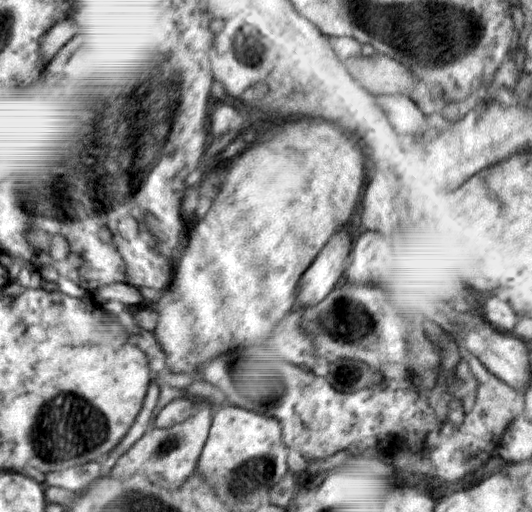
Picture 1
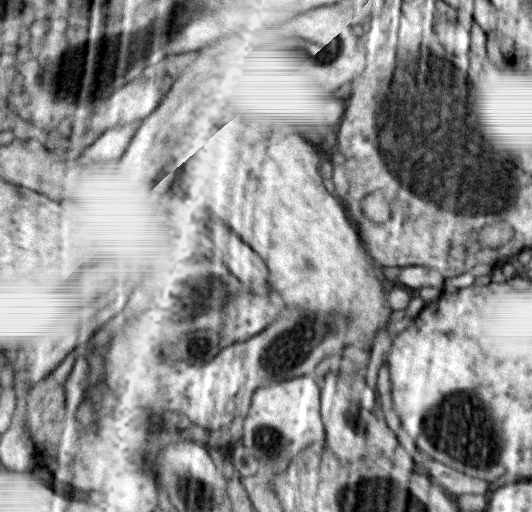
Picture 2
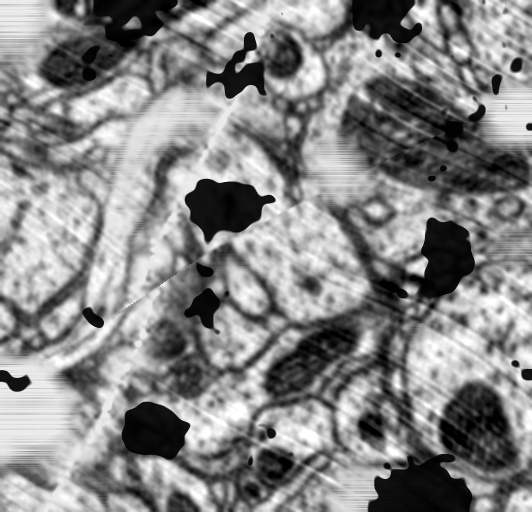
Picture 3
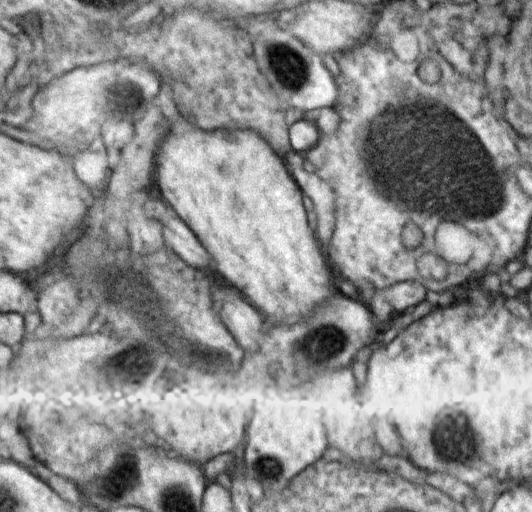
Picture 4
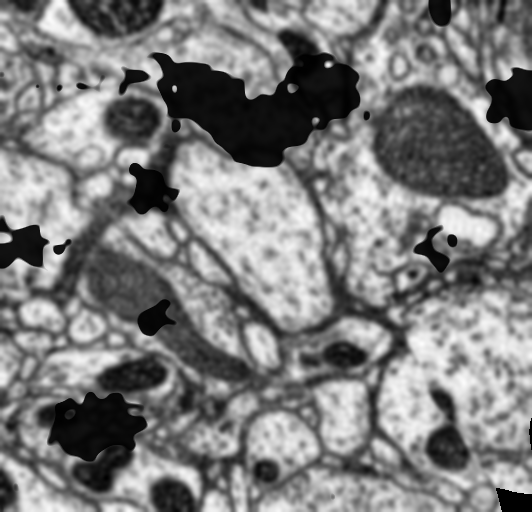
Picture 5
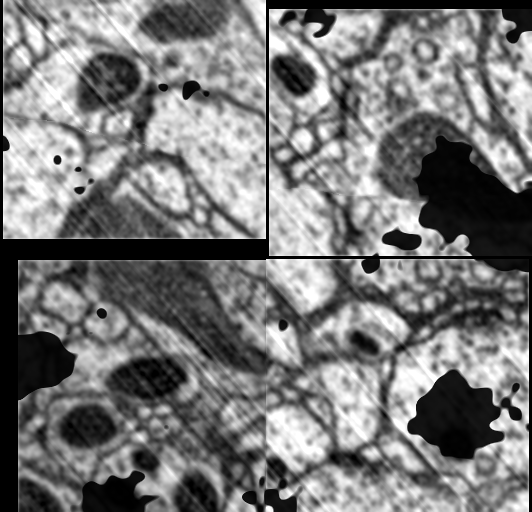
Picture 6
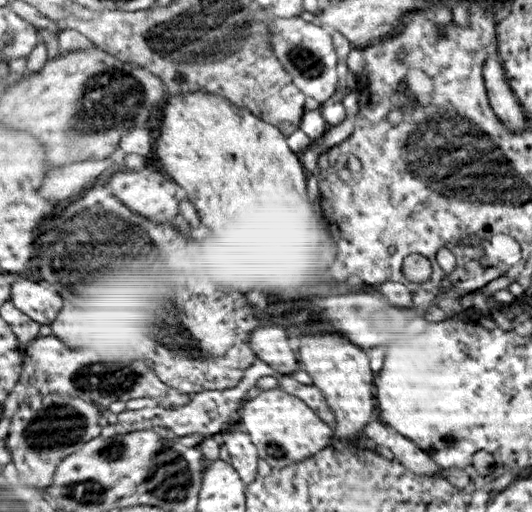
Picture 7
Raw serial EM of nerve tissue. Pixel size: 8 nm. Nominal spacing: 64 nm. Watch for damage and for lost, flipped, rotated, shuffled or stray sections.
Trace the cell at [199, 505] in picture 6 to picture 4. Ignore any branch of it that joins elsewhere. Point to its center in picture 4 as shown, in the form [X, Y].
[171, 490]

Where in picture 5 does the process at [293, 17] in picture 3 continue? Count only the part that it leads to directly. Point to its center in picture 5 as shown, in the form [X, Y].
[338, 10]

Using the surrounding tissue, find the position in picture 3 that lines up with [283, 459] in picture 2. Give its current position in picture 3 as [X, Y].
[295, 483]

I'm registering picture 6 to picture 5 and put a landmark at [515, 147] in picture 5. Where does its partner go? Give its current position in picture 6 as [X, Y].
[516, 171]

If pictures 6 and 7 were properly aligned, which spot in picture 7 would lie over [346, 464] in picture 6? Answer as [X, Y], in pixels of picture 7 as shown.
[344, 453]

